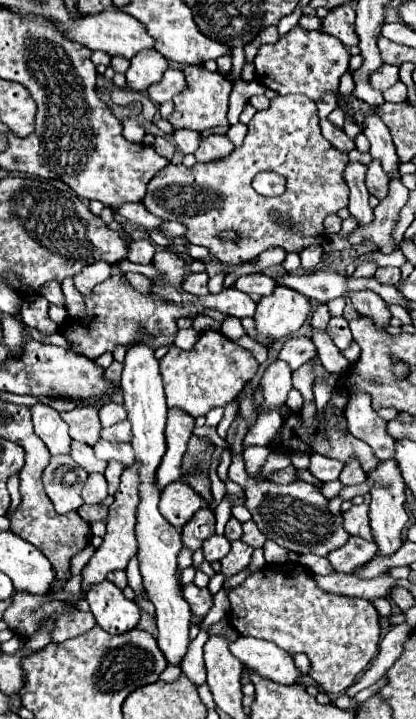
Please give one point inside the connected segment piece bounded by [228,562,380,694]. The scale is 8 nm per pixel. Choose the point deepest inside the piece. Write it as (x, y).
(282, 604)

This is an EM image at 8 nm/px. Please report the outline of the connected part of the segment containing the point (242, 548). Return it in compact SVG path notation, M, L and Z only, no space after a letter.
M234 540L232 550L220 560L224 576L228 578L228 576L244 570L250 564L250 558L252 558L252 548L246 546L242 540Z

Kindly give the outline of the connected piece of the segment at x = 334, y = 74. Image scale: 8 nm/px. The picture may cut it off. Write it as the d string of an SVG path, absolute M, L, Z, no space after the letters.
M296 26L286 36L280 36L276 44L262 46L254 58L254 66L256 78L260 78L260 82L270 90L278 94L304 94L316 102L322 94L338 94L340 78L348 72L350 58L352 54L342 46L342 42L338 42L338 38L328 36L322 30L308 32Z

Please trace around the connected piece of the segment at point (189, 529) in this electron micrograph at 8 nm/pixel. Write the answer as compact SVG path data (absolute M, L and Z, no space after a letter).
M200 508L200 512L182 528L182 544L184 548L196 552L204 544L204 540L210 538L212 534L214 534L214 512L208 508Z

